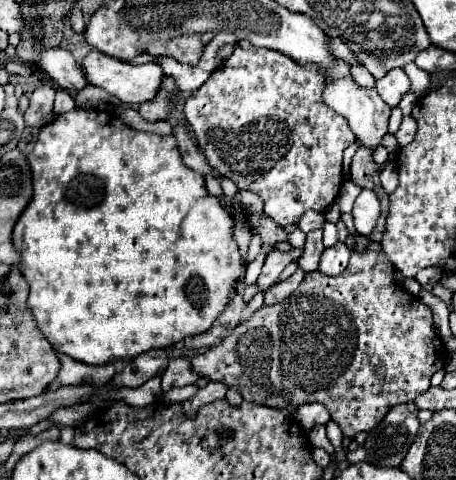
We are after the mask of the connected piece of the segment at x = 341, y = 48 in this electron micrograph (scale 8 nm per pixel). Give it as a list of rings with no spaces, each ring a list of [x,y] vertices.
[[[330,37],[330,45],[334,47],[332,51],[334,51],[334,53],[338,53],[338,58],[360,65],[358,57],[356,57],[356,55],[349,50],[348,46],[342,41],[342,39],[340,39],[340,37]]]

